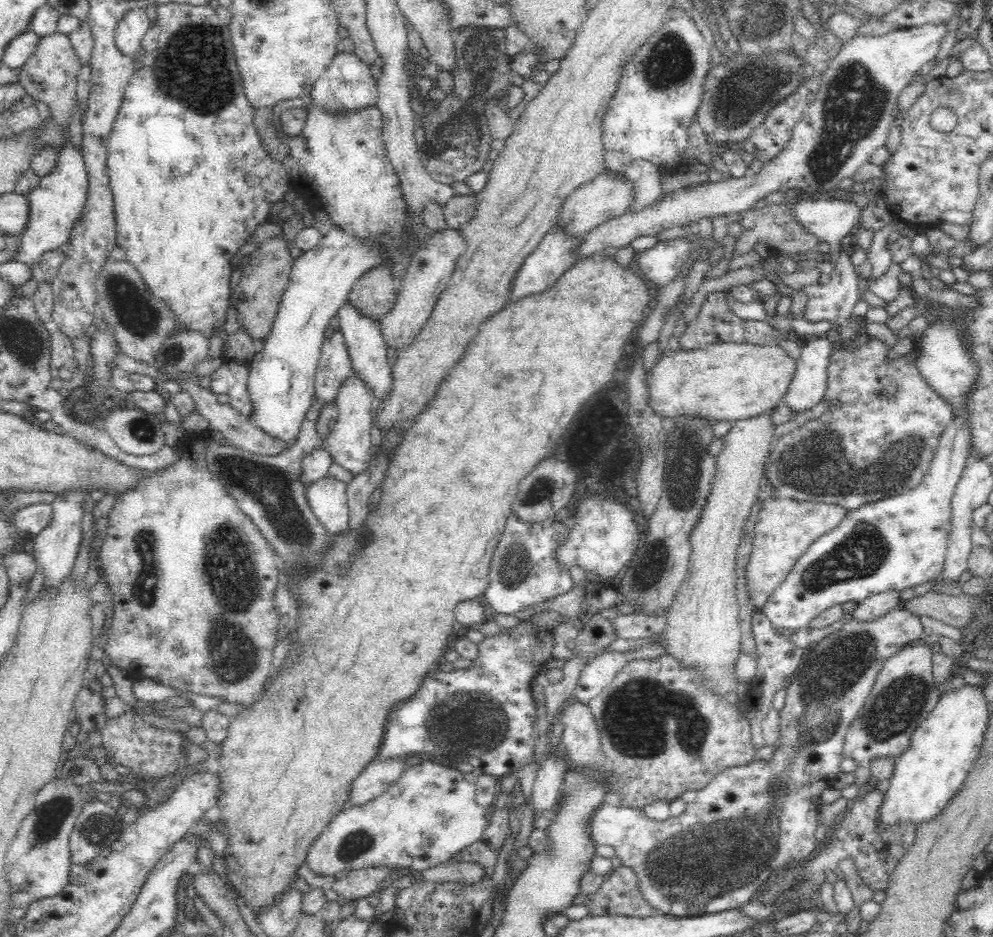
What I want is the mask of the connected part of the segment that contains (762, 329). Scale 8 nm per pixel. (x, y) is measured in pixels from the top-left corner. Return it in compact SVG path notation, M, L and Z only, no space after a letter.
M714 291L708 293L706 300L701 305L696 318L687 323L686 330L679 337L680 348L695 350L702 346L714 343L748 343L756 346L767 346L774 339L780 337L781 332L768 322L761 320L748 320L736 316L728 307L724 292Z

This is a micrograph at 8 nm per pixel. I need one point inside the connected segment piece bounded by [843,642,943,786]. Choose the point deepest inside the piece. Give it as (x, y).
(904, 693)

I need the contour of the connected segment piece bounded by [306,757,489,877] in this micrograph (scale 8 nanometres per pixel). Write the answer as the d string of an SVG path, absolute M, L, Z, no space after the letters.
M423 757L422 762L406 768L400 778L384 794L363 805L346 806L325 827L321 836L310 844L306 852L308 868L318 876L334 876L342 870L366 867L407 867L422 872L457 857L458 853L481 840L488 826L486 809L474 801L477 776L462 773Z

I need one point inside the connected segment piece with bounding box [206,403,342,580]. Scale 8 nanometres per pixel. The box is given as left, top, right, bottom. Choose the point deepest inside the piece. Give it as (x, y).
(281, 511)

